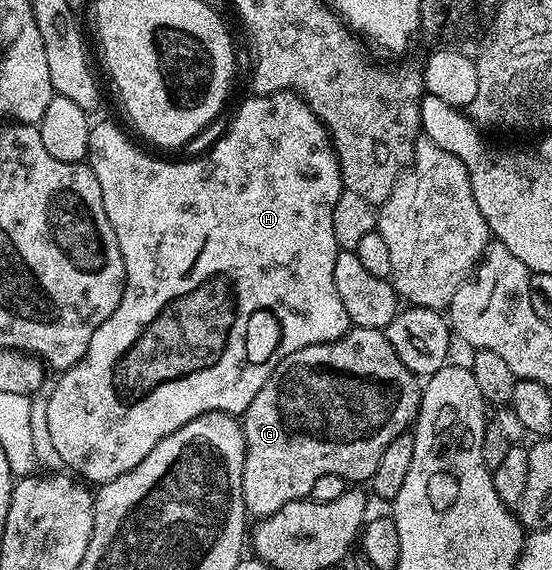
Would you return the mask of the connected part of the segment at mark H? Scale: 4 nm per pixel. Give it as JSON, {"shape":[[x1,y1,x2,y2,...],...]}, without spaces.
{"shape":[[272,92,269,96,250,95,250,100,241,104,233,116,229,129,213,144,213,149,198,160,156,160,140,152,109,120,101,120,89,130,89,169,99,178,99,190,103,190,103,210,107,210,107,222,115,230,119,250,123,254,125,267,125,289,115,314,91,334,87,354,75,366,64,369,45,404,45,432,53,452,82,481,100,486,127,474,155,450,155,446,167,434,175,434,179,426,187,426,195,418,208,412,244,414,247,406,263,390,267,378,283,358,303,350,303,346,330,344,338,340,351,325,347,310,335,290,335,258,339,251,335,242,335,230,331,230,331,214,339,194,343,191,341,171,333,142,323,121,307,106,307,102,296,92]]}

